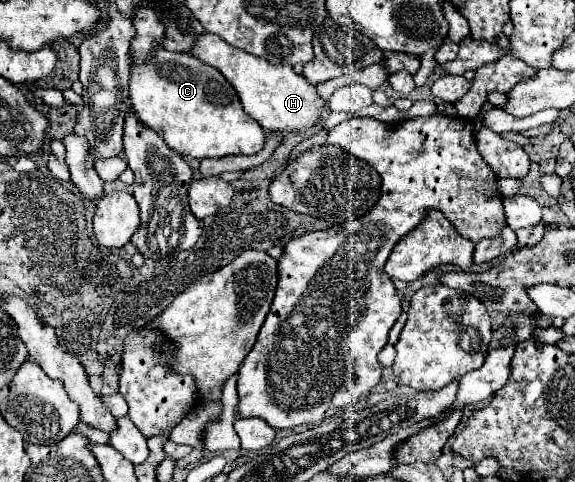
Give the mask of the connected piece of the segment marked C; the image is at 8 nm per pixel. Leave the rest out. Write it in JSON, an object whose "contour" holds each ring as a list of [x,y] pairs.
{"contour":[[[162,47],[154,49],[154,55],[146,65],[130,65],[130,109],[140,121],[154,129],[170,149],[180,155],[190,155],[196,159],[224,157],[224,155],[252,155],[264,147],[266,133],[260,123],[244,113],[234,87],[224,79],[214,67],[194,59],[190,53],[174,53]]]}

